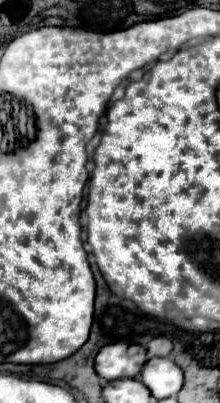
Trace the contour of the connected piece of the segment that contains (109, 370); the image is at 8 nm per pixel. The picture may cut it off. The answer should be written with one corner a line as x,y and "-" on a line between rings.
116,342
104,346
96,354
94,368
100,378
112,382
120,378
138,378
142,368
146,366
146,348
140,344

